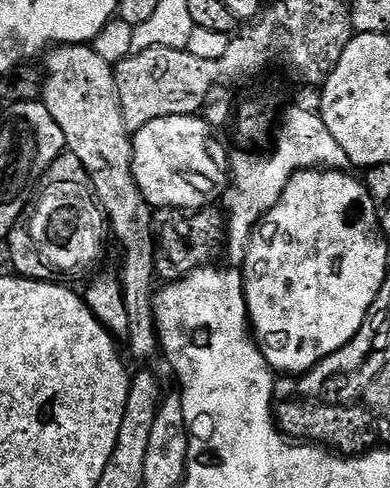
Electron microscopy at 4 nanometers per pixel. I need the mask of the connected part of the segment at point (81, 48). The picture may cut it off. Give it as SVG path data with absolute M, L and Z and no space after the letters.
M90 43L60 44L52 47L42 57L41 63L41 103L53 114L53 122L61 126L65 134L66 151L81 158L81 166L89 174L95 187L95 194L102 205L108 225L123 246L123 264L119 266L122 290L125 294L125 310L129 317L129 334L125 344L131 347L131 356L135 360L151 360L160 355L159 331L155 329L154 293L155 285L155 239L153 210L143 195L132 174L132 137L124 124L120 110L119 95L113 66L95 52Z

